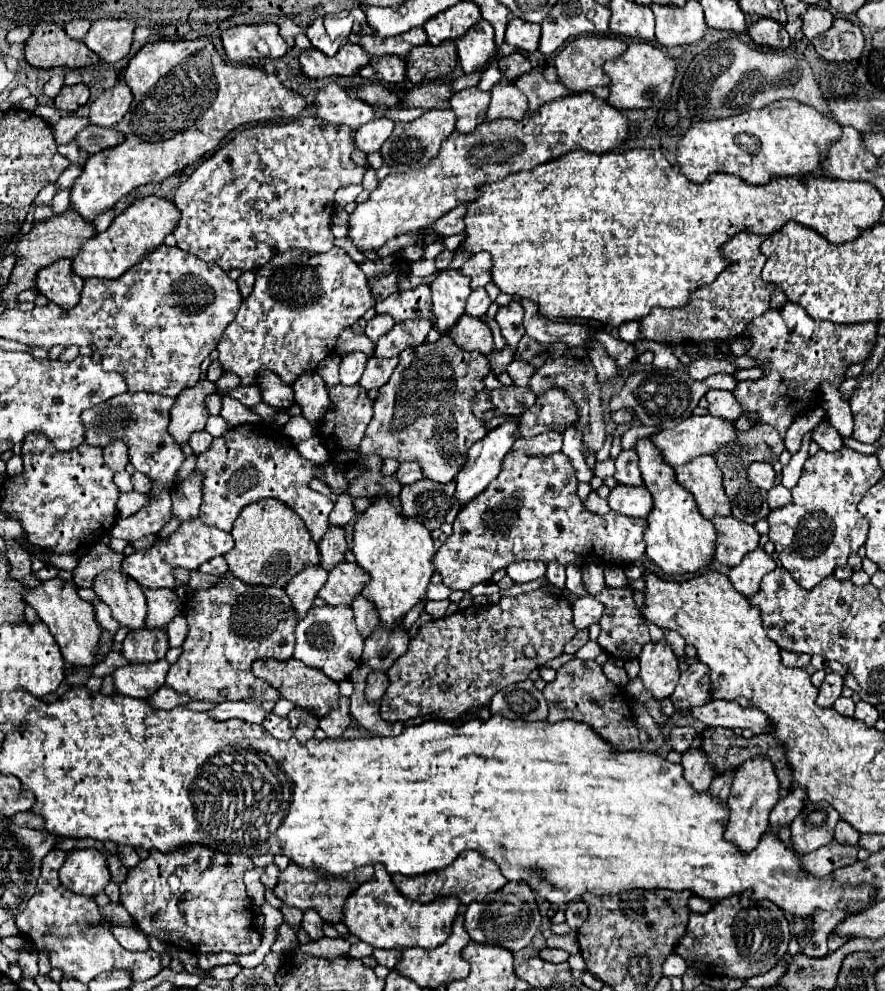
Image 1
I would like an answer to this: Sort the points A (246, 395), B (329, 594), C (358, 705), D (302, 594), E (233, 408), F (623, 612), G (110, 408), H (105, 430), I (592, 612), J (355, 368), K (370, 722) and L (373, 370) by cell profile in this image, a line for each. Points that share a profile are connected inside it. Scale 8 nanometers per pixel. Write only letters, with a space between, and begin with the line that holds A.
A
B
C K
D
E
F
G H
I
J
L

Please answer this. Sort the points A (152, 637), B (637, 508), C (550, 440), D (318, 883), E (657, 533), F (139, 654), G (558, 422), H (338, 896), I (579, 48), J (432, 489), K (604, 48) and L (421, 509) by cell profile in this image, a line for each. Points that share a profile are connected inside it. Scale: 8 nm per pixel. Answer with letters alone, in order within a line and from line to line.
A F
B
C
D H
E
G
I K
J L

